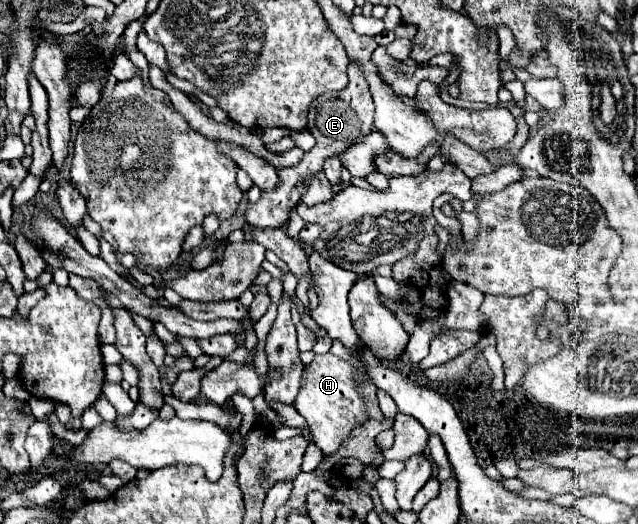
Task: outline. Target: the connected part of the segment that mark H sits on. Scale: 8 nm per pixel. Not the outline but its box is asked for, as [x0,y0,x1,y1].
[296,354,384,454]

